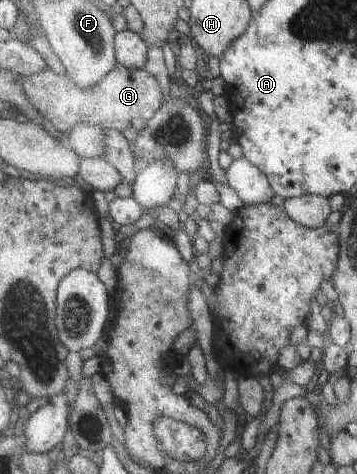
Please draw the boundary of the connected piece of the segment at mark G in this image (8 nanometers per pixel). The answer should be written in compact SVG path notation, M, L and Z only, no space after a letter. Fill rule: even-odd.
M120 65L110 71L98 84L87 89L81 89L69 73L58 74L52 67L38 74L24 76L23 89L33 107L48 117L61 136L66 138L70 130L82 120L119 132L128 126L140 132L163 105L162 100L165 99L162 98L163 90L160 83L150 72L130 70Z

